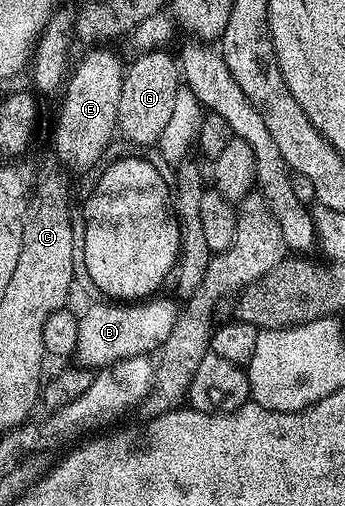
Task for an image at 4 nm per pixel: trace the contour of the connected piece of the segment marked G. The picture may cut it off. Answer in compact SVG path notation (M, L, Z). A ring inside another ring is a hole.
M168 49L146 50L136 55L133 63L128 63L124 71L125 79L119 92L119 116L117 129L120 137L134 142L137 146L156 147L163 136L163 128L171 121L171 111L175 105L175 92L182 89L179 77L179 62L169 55Z

